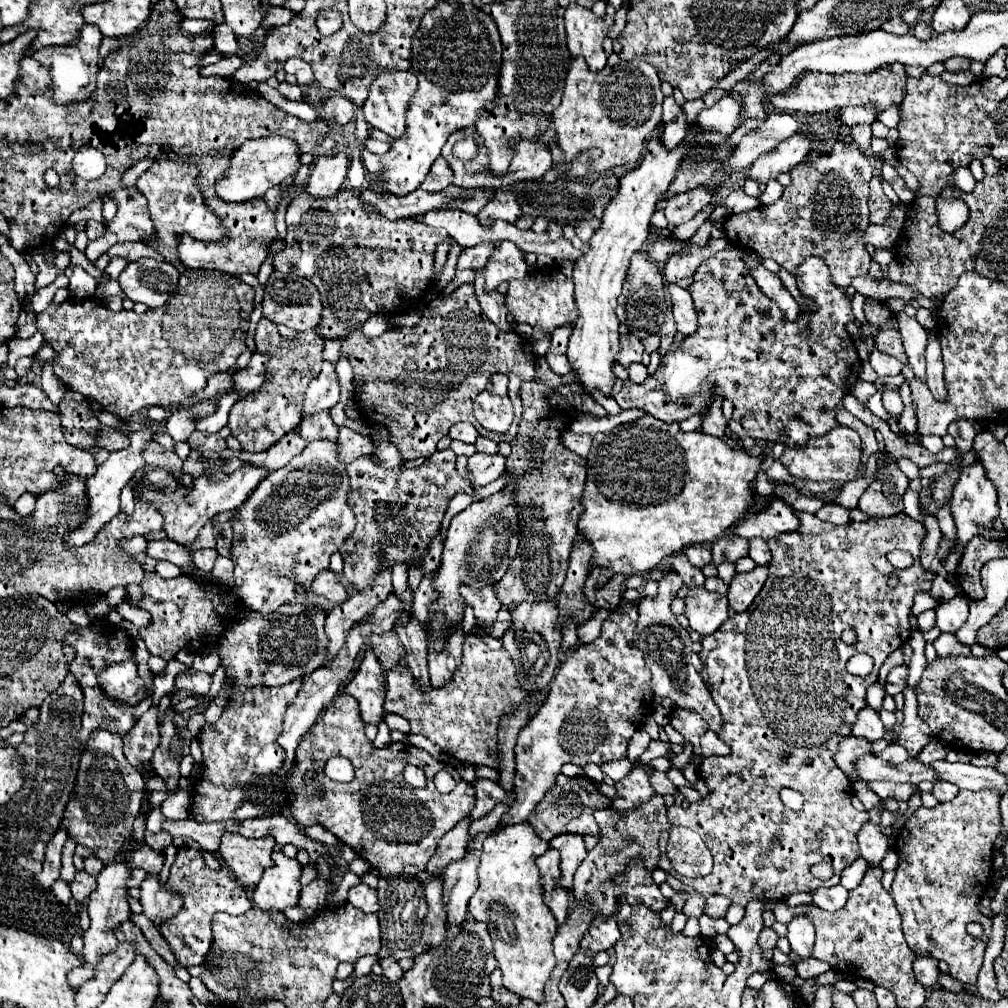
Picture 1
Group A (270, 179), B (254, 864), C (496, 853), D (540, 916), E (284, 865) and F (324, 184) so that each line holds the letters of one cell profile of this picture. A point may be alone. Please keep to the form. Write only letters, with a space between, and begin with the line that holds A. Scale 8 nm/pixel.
A
B
C D
E
F

